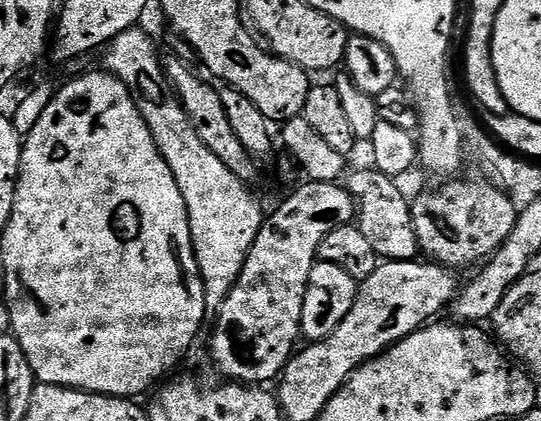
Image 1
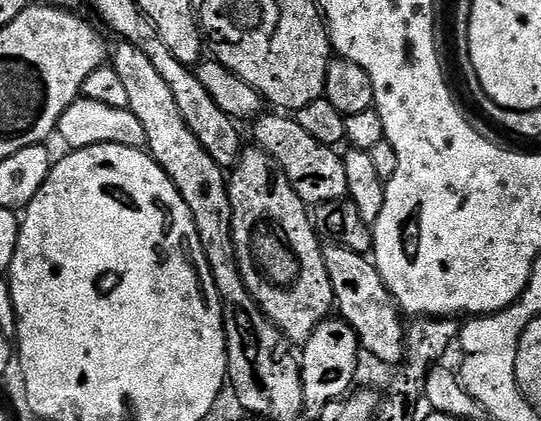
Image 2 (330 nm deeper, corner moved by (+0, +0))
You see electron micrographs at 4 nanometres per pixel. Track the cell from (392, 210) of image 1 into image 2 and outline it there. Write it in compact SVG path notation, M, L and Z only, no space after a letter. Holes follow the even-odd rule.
M264 114L255 121L257 124L254 144L267 156L271 156L273 165L282 173L283 179L288 181L294 194L298 194L298 198L308 206L345 199L348 195L348 187L346 166L341 153L335 147L314 142L314 138L310 138L310 134L306 134L306 130L298 126L296 119L284 114L272 115L276 116Z

